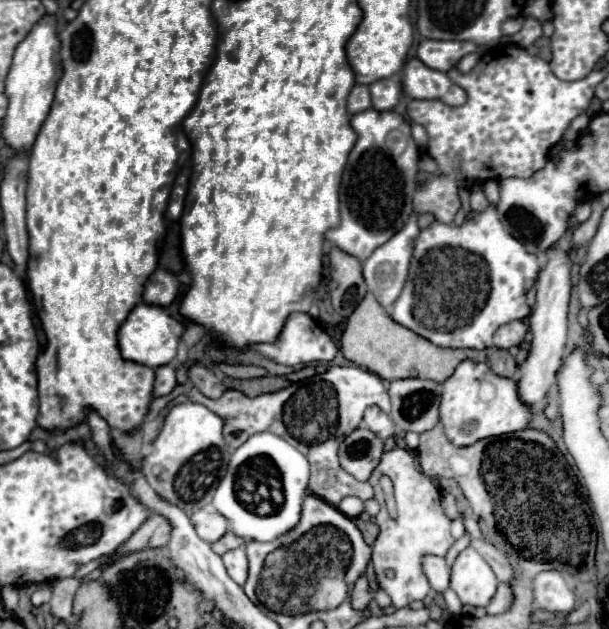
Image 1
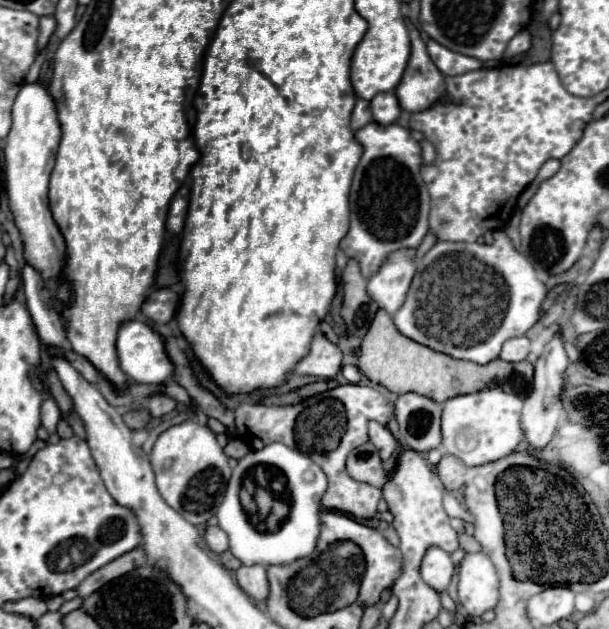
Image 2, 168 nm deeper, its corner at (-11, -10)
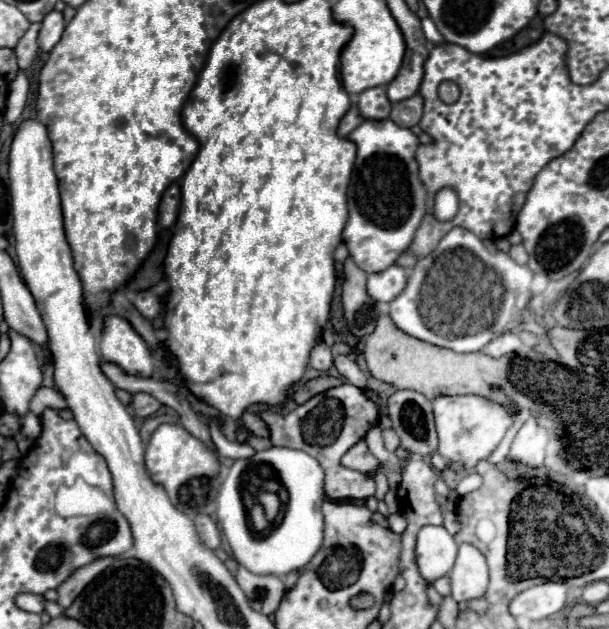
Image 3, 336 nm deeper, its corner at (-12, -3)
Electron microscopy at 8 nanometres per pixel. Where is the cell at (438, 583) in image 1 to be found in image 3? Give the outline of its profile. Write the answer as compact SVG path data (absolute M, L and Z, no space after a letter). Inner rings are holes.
M424 526L416 540L416 564L426 582L446 576L456 560L458 544L444 526Z

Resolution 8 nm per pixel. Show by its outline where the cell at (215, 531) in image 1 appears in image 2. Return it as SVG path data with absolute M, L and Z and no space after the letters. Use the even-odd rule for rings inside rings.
M207 527L207 529L205 529L205 543L207 543L209 551L213 551L215 555L221 555L221 553L227 551L227 547L229 547L227 533L221 531L219 527Z

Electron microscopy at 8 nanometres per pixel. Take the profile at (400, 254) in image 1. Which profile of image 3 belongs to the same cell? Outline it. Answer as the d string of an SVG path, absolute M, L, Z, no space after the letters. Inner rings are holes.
M392 264L382 272L374 272L368 276L368 292L374 298L374 302L384 304L390 312L390 302L406 288L408 270Z

